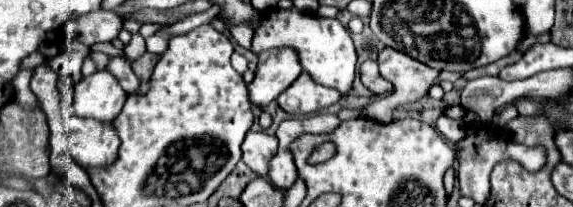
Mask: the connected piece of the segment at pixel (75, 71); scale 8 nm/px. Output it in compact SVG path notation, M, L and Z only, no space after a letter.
M71 42L71 46L67 50L63 50L59 56L51 58L49 60L49 66L53 70L59 70L61 72L65 70L65 74L69 74L69 80L71 84L79 82L83 76L81 76L81 64L83 64L83 58L89 54L89 48L79 44L79 42Z

